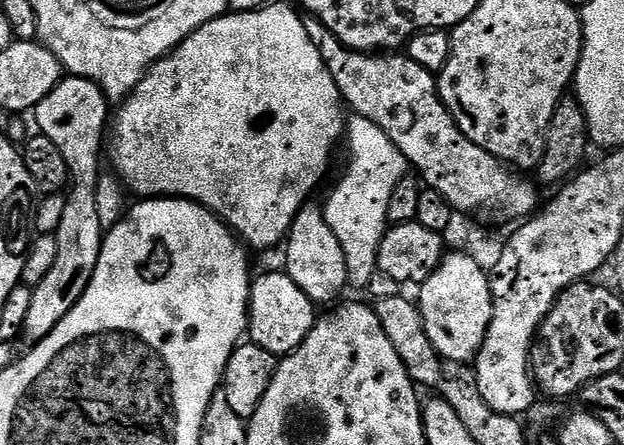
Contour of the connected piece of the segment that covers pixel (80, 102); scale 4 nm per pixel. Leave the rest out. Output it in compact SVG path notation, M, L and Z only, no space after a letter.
M66 75L32 110L39 134L53 140L66 161L71 188L67 190L64 200L66 211L62 211L62 223L58 223L54 234L58 243L54 267L50 267L50 271L46 271L46 279L32 289L30 309L22 330L23 340L28 340L28 343L35 343L50 335L50 331L54 331L54 327L66 319L70 307L78 303L94 275L106 232L98 219L96 187L102 176L100 153L102 137L104 135L105 138L110 119L108 105L109 98L100 85L92 80Z

